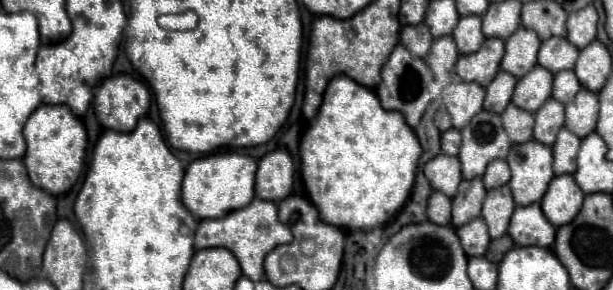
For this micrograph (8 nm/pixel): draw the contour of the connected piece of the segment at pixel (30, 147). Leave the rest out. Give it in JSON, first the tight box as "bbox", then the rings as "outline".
{"bbox":[23,105,87,195],"outline":[[[39,105],[27,119],[23,129],[27,151],[23,163],[29,171],[35,187],[49,191],[51,195],[67,193],[79,179],[85,163],[87,133],[83,123],[63,105]]]}

